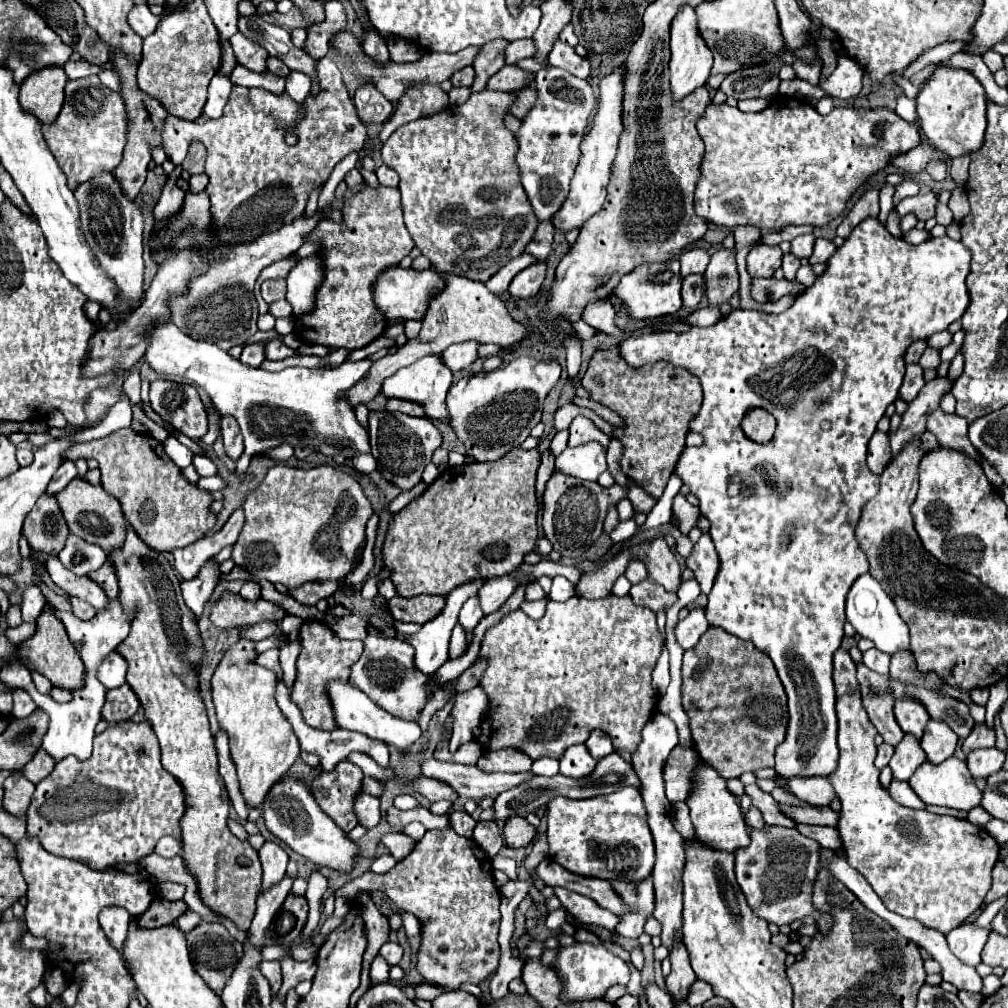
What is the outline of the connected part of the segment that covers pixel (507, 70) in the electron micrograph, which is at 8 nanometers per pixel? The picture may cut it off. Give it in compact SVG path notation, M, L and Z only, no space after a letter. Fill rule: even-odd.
M505 65L501 71L497 71L489 81L485 89L499 89L499 91L515 91L523 85L529 85L533 81L533 73L527 73L515 65Z

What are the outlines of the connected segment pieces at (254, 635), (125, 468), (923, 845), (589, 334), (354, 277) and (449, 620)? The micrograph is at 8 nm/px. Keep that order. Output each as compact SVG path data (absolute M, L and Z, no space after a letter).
M265 621L255 627L247 627L247 631L241 631L241 635L247 639L253 639L253 641L261 641L265 637L275 635L277 631L279 631L279 621Z
M119 429L103 439L73 445L67 451L67 459L75 461L75 457L93 457L99 461L103 489L121 503L125 519L131 523L135 533L155 551L167 553L177 547L187 547L191 543L195 543L197 539L205 537L217 523L217 515L211 511L213 495L205 489L199 489L197 483L187 481L183 471L165 455L163 445L157 439L153 439L151 435L139 435L133 429Z
M837 649L833 657L833 681L837 691L837 719L839 719L839 765L829 781L841 799L841 819L839 833L843 839L843 851L847 853L847 863L857 869L873 887L873 891L883 899L889 911L901 917L917 919L923 925L941 931L943 935L959 927L969 915L973 915L987 891L991 889L991 869L999 859L999 843L983 829L967 819L957 819L949 815L935 815L929 811L917 811L895 803L885 787L879 783L879 769L875 767L875 737L877 731L861 705L859 683L855 679L855 663L845 649Z
M583 320L573 323L571 326L582 340L589 340L598 334L596 329L587 325Z
M361 187L357 193L353 193L351 197L345 199L343 205L343 219L345 225L337 225L333 221L323 219L309 235L309 241L319 241L321 243L321 251L319 255L323 255L325 259L325 281L317 293L317 307L315 313L311 315L303 315L301 319L297 319L295 323L295 333L307 341L307 343L319 343L319 345L327 345L331 349L339 349L339 347L347 347L347 349L361 349L365 345L369 345L371 341L375 341L377 337L383 335L387 323L385 317L377 311L375 303L373 303L373 295L371 295L371 287L375 277L387 269L397 265L405 255L409 255L415 245L413 239L409 237L409 231L403 223L403 211L401 211L401 197L399 197L399 189L391 189L391 187Z
M469 581L469 583L463 583L463 585L455 587L453 591L449 591L445 595L443 611L435 619L423 623L415 635L397 633L397 637L407 639L407 643L411 643L415 647L417 669L423 671L425 675L431 675L449 659L447 645L449 645L451 631L457 625L457 615L459 615L463 603L467 599L471 599L471 595L477 595L481 583L483 581Z

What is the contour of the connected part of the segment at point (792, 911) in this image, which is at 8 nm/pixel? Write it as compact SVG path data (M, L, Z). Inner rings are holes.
M763 827L751 829L751 843L735 851L735 875L737 883L751 907L751 911L775 925L791 925L805 917L813 917L823 935L833 927L833 915L821 913L813 907L813 883L819 871L821 845L795 829L787 827Z

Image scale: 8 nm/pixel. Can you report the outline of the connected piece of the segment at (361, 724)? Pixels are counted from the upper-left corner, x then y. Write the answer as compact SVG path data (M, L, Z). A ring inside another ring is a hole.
M331 681L331 683L327 685L327 693L329 693L329 699L331 699L331 703L333 703L335 723L337 723L341 729L351 729L351 731L365 733L365 735L369 735L369 737L373 737L373 739L379 739L379 741L395 747L405 759L409 757L409 749L422 735L422 731L419 729L417 723L413 723L413 721L403 721L403 719L397 719L397 717L389 715L387 711L383 711L381 707L377 707L363 691L359 691L351 681L347 681L347 683Z

